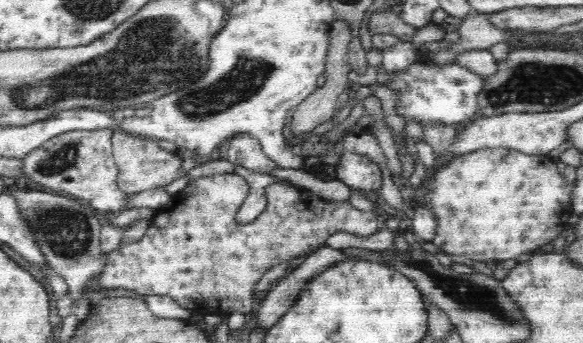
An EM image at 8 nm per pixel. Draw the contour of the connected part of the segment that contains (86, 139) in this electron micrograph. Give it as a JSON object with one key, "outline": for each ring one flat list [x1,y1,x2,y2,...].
{"outline":[[110,128,74,130,52,137,22,158,24,176,33,187,84,199,94,211,119,212,126,205,126,194,117,186,119,169,113,156,113,132]]}

